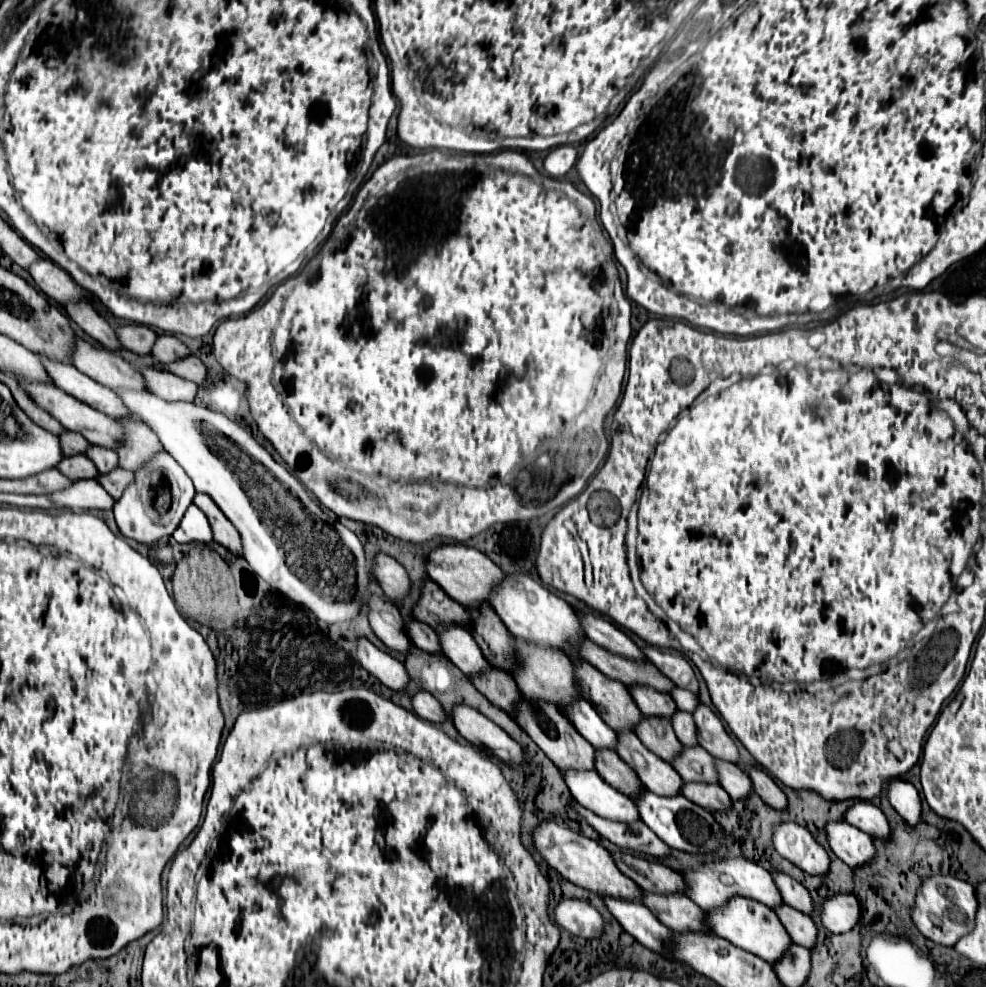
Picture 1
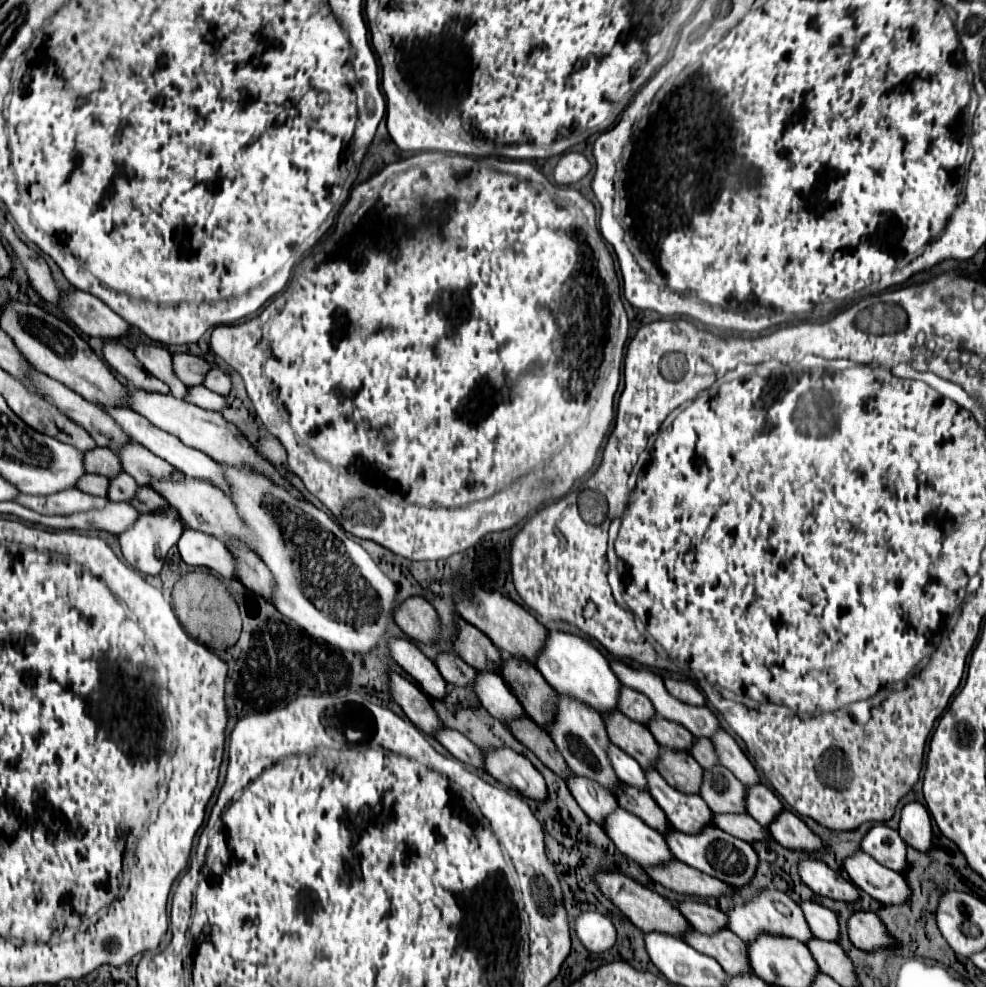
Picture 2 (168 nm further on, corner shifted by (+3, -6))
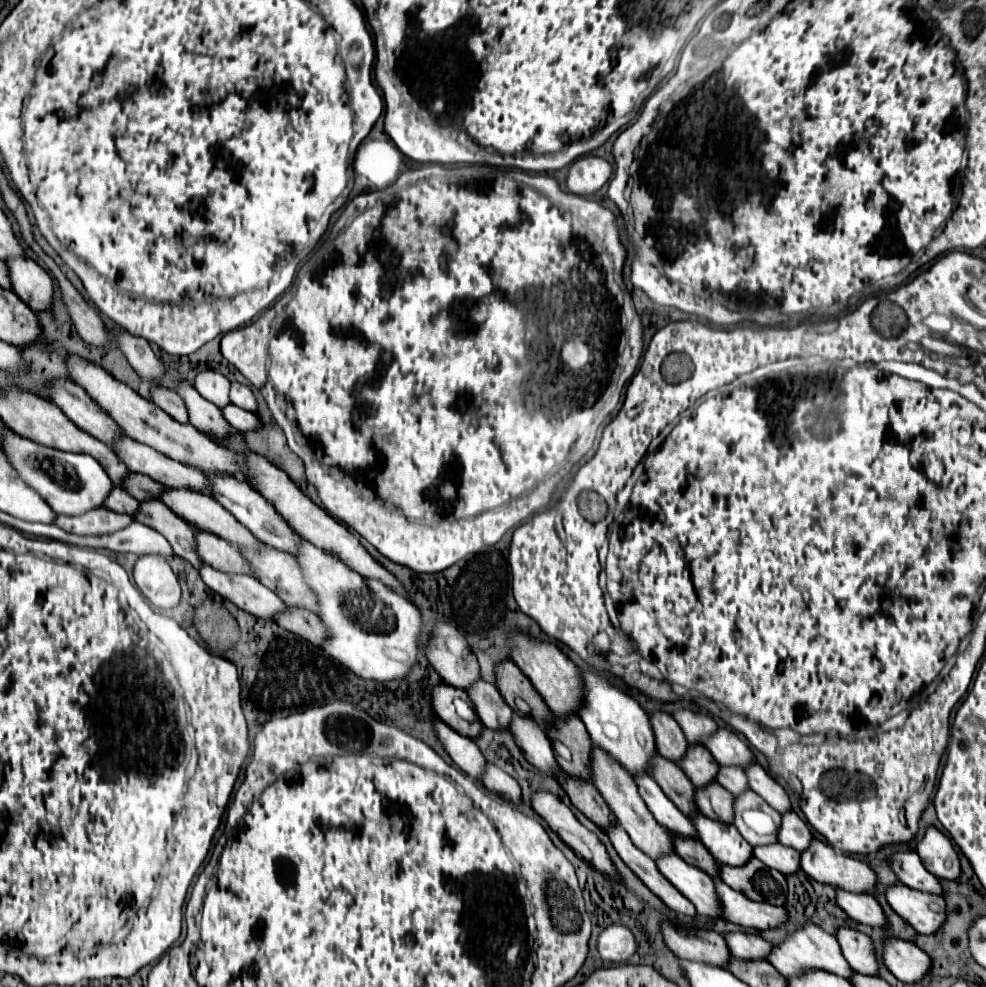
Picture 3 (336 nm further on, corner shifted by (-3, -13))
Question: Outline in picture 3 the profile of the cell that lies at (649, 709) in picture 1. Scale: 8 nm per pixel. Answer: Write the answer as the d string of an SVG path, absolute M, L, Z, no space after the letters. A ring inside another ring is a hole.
M690 746L684 762L680 762L680 768L684 768L696 788L706 788L716 780L720 764L716 764L712 754L704 746Z

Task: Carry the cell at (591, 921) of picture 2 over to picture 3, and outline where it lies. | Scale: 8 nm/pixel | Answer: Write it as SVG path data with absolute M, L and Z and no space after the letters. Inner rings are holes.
M608 926L598 938L598 952L602 960L626 962L636 952L636 938L626 926Z

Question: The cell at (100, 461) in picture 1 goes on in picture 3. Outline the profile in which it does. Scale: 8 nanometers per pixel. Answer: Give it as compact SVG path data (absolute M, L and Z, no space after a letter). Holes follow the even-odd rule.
M144 502L136 520L158 530L172 544L176 556L188 560L196 570L200 570L202 560L198 558L194 528L164 506L164 502Z

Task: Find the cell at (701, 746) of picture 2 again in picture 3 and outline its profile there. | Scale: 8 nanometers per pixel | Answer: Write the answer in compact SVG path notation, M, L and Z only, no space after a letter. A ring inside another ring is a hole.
M724 766L724 768L720 768L716 782L720 786L724 786L728 792L732 792L734 796L740 796L740 794L744 794L750 788L746 772L742 768L736 768L736 766Z

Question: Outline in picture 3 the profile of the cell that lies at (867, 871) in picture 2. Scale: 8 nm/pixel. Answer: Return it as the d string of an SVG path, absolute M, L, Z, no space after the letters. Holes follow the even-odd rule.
M890 886L886 898L890 906L920 934L936 934L946 922L946 902L942 896L920 894L908 886Z

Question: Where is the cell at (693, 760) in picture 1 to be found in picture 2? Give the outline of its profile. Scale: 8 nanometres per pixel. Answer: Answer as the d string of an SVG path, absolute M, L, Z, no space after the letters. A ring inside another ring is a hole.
M722 765L704 769L700 797L712 811L744 811L742 807L742 783Z

